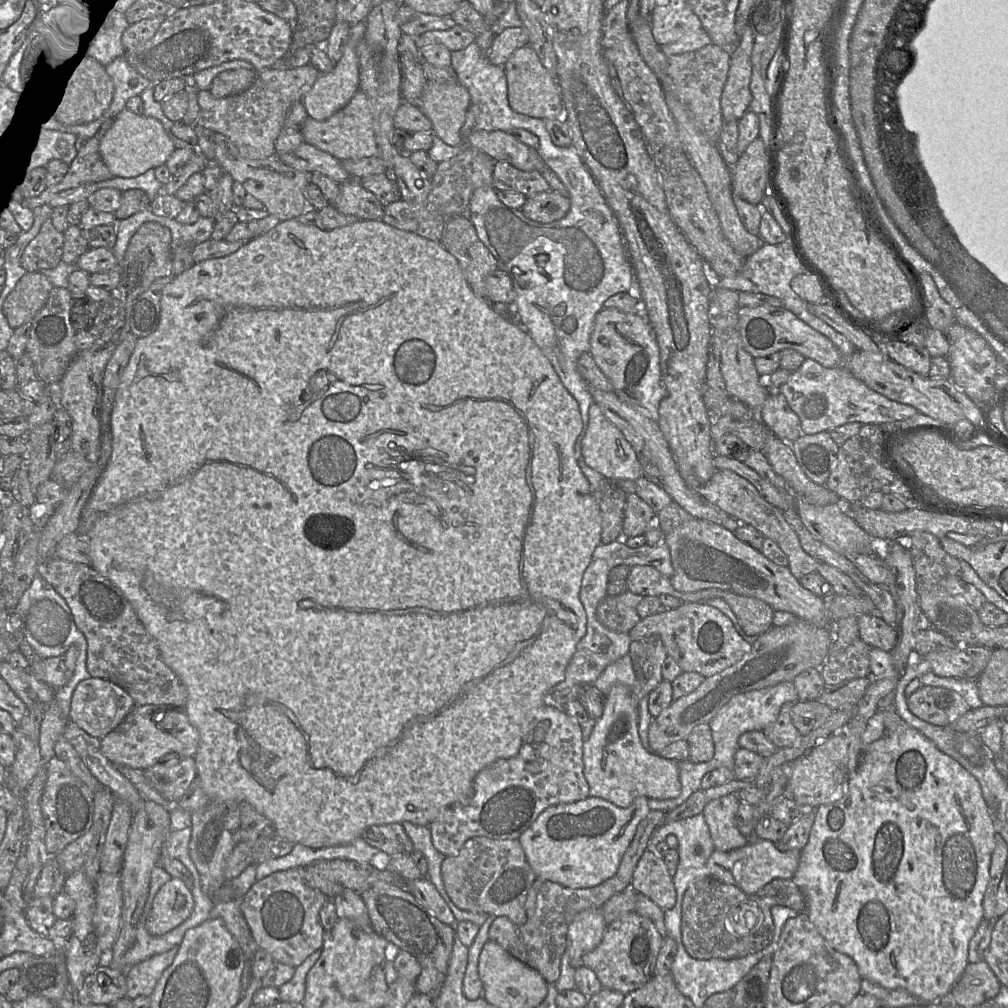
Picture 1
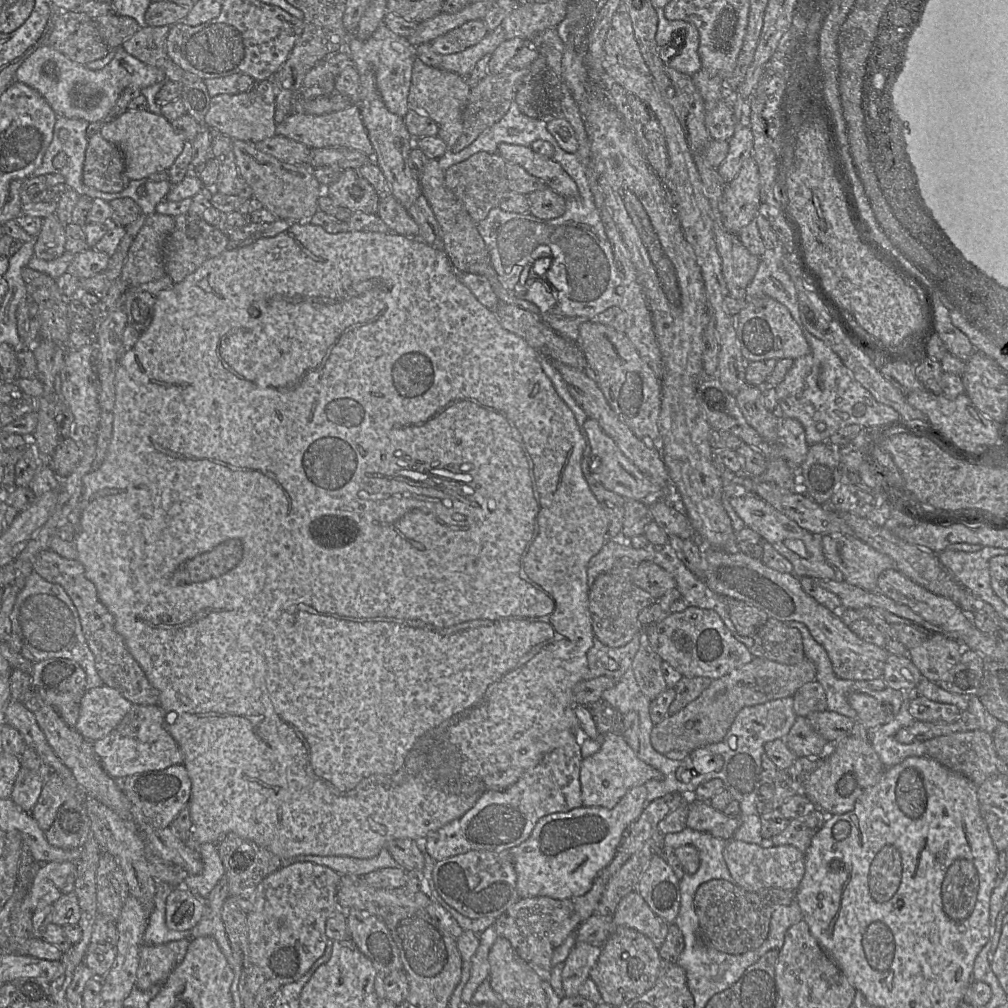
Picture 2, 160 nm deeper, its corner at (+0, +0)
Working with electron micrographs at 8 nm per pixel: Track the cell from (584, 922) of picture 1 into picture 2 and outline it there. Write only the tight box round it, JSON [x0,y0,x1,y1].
[562,942,601,997]

